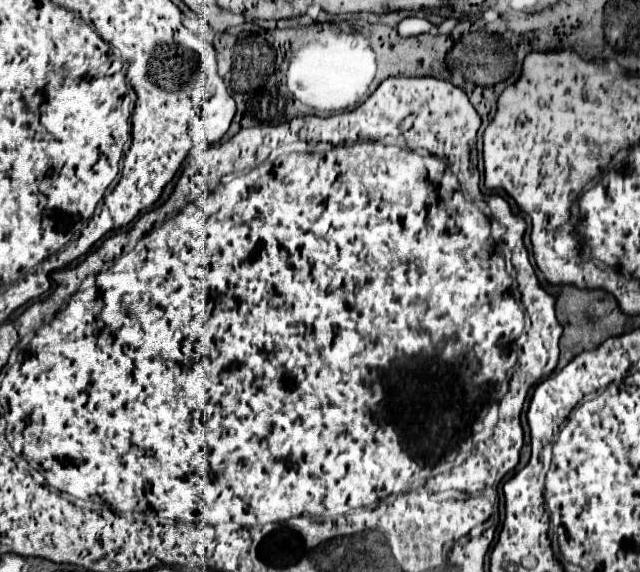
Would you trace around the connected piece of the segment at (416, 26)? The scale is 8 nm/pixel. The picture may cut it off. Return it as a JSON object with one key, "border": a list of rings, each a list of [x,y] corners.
{"border":[[[405,18],[399,22],[397,32],[399,32],[399,36],[419,36],[419,34],[431,32],[431,28],[433,28],[433,24],[429,24],[423,18]]]}

